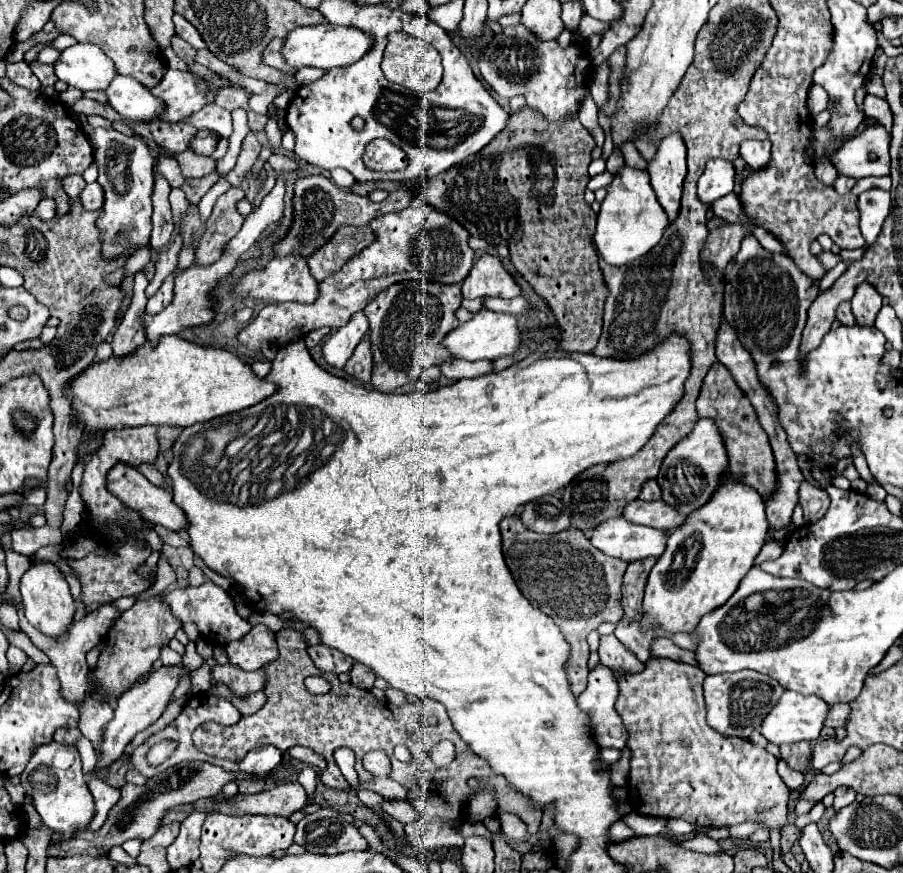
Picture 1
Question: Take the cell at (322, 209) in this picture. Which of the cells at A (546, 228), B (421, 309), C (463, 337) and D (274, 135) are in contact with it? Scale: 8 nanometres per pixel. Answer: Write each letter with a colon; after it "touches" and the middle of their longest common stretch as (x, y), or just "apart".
A: touches (421, 189)
B: apart
C: apart
D: apart

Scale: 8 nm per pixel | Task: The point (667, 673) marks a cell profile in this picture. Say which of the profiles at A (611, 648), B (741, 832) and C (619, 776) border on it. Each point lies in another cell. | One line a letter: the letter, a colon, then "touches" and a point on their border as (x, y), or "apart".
A: touches (631, 672)
B: touches (746, 823)
C: touches (629, 764)

